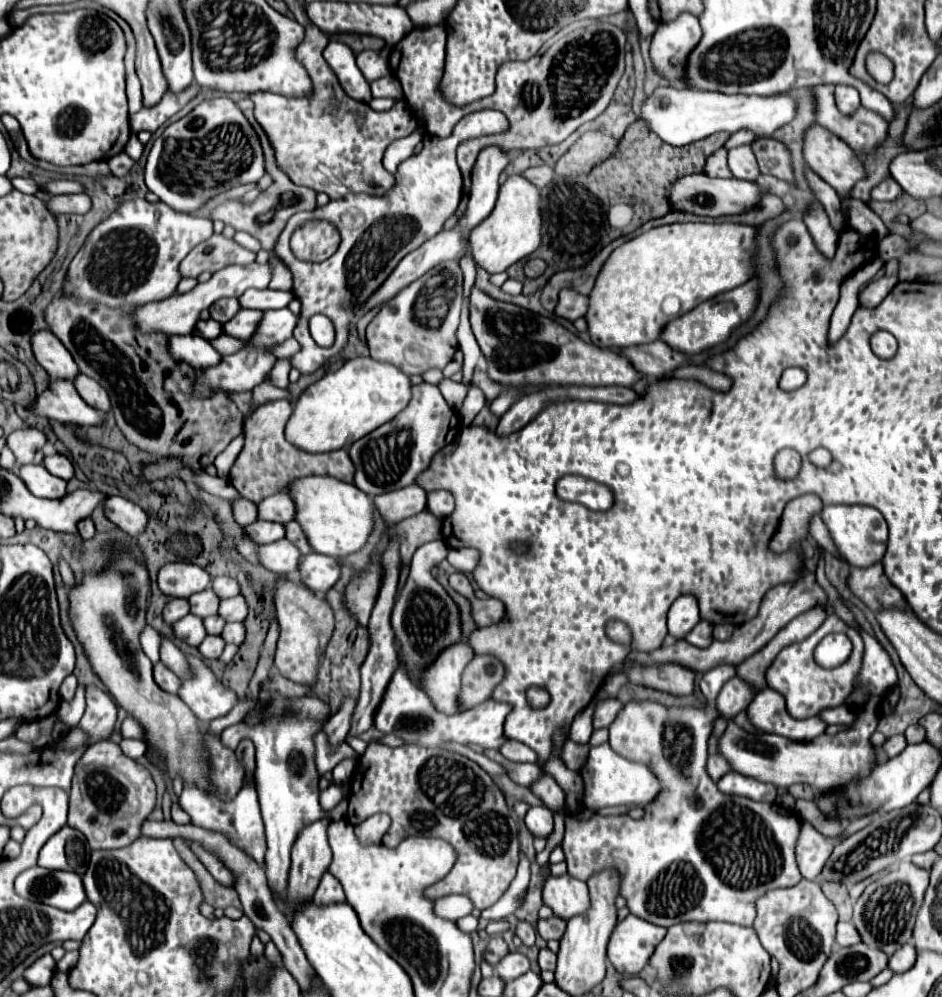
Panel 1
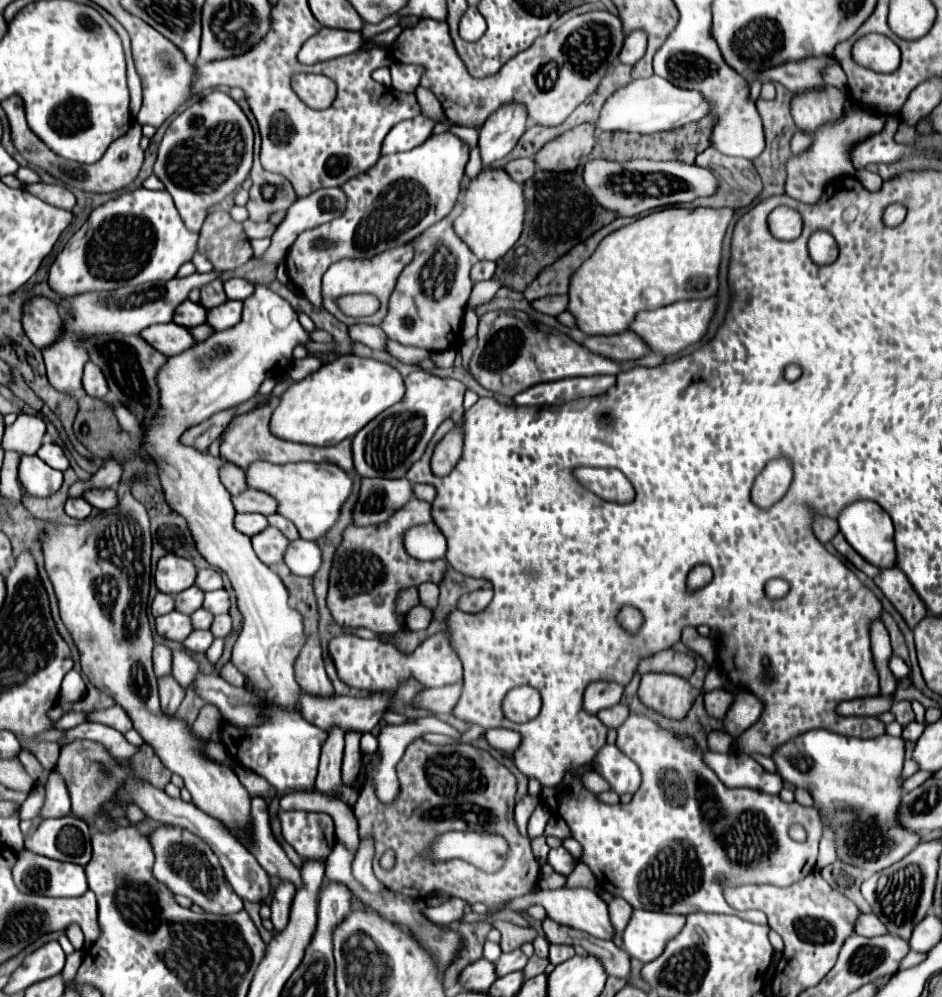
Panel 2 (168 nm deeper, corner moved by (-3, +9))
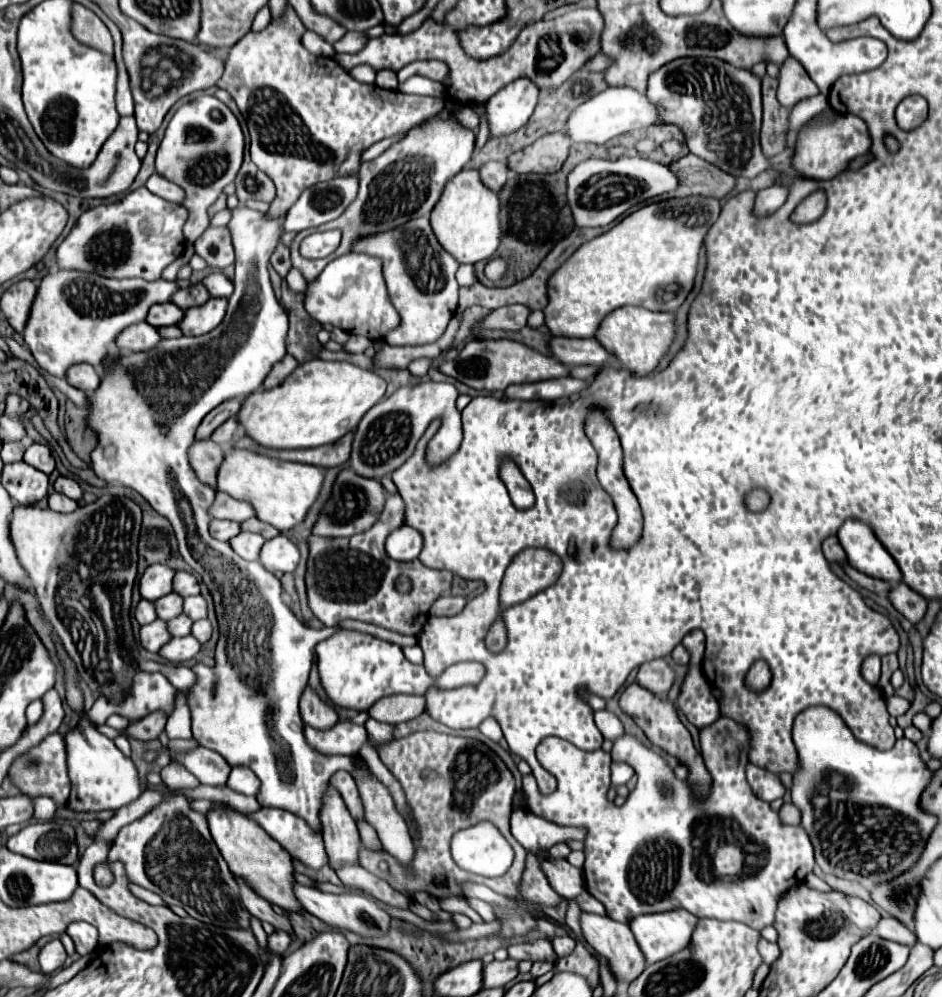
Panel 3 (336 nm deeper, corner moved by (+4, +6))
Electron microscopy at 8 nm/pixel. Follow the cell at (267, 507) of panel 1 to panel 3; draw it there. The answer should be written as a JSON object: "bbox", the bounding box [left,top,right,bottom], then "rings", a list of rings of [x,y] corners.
{"bbox":[209,491,255,523],"rings":[[[217,491],[213,507],[209,507],[209,515],[213,515],[213,519],[229,519],[229,521],[243,523],[249,517],[255,517],[255,511],[249,503],[237,501],[237,499],[229,497],[227,493]]]}

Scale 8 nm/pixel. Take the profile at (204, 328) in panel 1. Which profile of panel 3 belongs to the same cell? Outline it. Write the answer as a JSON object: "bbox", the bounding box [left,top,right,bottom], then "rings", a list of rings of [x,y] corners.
{"bbox":[145,303,183,327],"rings":[[[157,303],[149,309],[149,315],[145,317],[145,321],[153,327],[167,327],[167,325],[175,325],[179,323],[183,317],[183,311],[175,305],[175,303]]]}

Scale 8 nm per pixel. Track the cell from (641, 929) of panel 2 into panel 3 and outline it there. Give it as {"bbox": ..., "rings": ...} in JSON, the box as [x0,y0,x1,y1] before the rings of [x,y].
{"bbox":[631,909,699,965],"rings":[[[685,909],[641,915],[633,919],[631,931],[647,957],[647,965],[685,949],[693,935],[693,927],[697,927],[697,919],[699,917]]]}

